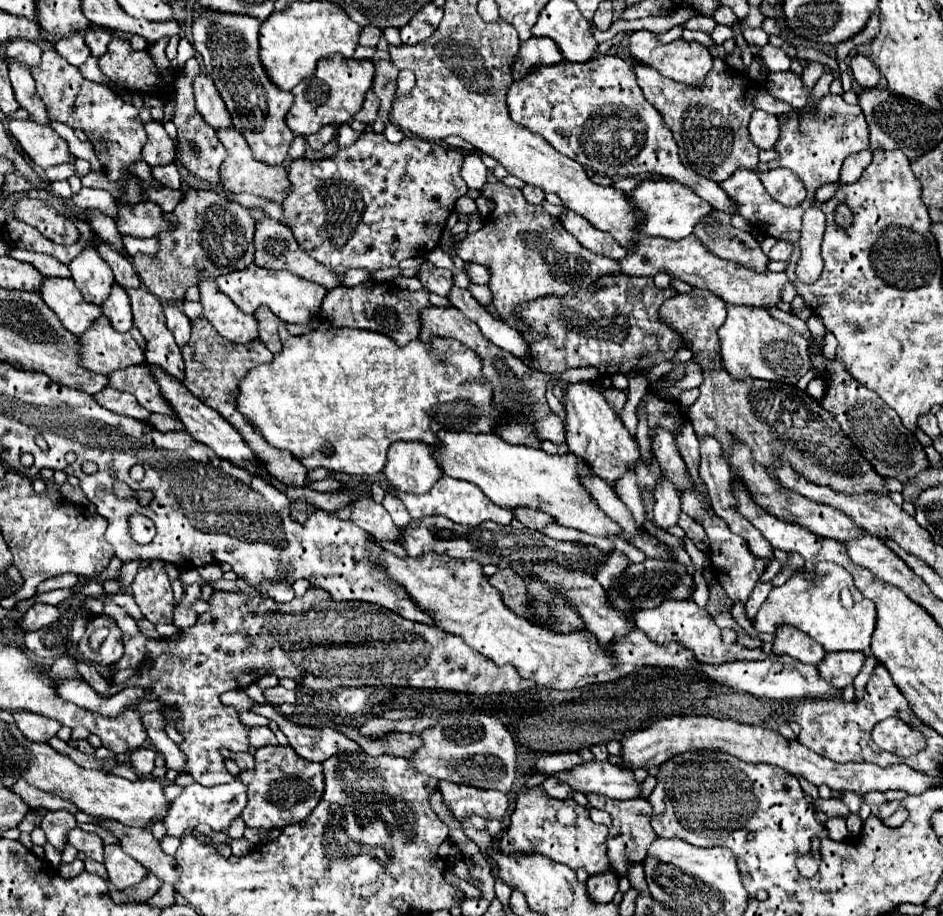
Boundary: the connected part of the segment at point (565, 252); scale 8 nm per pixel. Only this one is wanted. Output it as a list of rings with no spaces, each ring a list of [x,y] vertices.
[[[485,183],[483,197],[489,197],[495,209],[485,219],[481,231],[469,233],[459,243],[457,255],[489,267],[493,305],[501,319],[519,333],[529,333],[531,327],[517,317],[517,305],[549,295],[565,297],[571,289],[587,289],[601,277],[621,273],[621,263],[617,259],[589,253],[565,231],[559,219],[551,217],[543,207],[529,205],[519,189],[511,189],[503,183]]]

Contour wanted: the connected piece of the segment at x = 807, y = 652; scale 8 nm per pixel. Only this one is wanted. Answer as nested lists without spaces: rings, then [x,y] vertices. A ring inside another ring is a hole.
[[[779,629],[779,633],[775,633],[773,653],[789,655],[801,663],[811,665],[819,665],[825,657],[825,649],[821,649],[821,645],[817,645],[817,641],[811,637],[805,637],[805,633],[799,629]]]

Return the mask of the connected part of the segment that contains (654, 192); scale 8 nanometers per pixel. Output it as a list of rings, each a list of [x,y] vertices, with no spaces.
[[[643,181],[635,191],[627,193],[637,209],[645,213],[645,221],[641,225],[641,233],[665,239],[683,239],[693,233],[695,225],[713,211],[713,207],[703,201],[691,187],[677,181]]]

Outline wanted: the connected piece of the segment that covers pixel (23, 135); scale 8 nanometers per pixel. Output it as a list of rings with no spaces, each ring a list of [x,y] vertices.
[[[13,119],[9,123],[9,131],[19,141],[23,151],[33,159],[33,163],[41,169],[61,163],[75,163],[75,155],[69,151],[69,143],[51,127]]]

